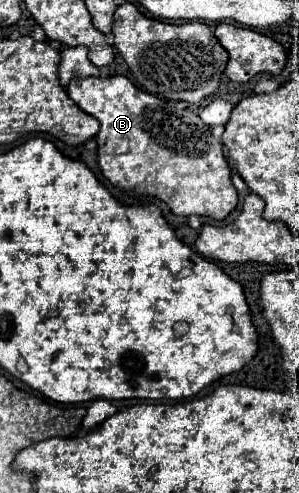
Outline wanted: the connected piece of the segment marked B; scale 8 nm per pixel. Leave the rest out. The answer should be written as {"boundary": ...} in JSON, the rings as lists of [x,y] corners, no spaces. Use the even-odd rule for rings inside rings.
{"boundary":[[[126,76],[110,78],[84,78],[72,80],[68,86],[70,98],[90,116],[100,122],[98,164],[110,184],[132,198],[146,200],[158,198],[168,204],[176,216],[206,216],[212,220],[224,220],[238,206],[238,192],[230,178],[230,166],[222,152],[222,142],[212,136],[208,124],[198,116],[198,108],[188,102],[172,102],[152,96],[136,88]]]}

